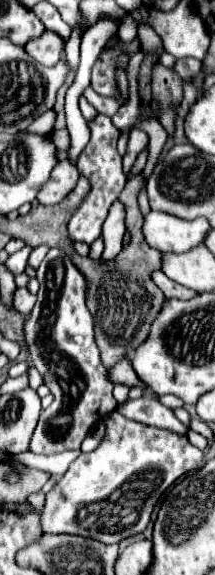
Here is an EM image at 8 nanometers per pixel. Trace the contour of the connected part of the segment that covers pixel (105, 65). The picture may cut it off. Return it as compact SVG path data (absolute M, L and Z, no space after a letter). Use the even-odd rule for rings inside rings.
M135 37L131 43L119 41L111 49L103 49L103 53L99 55L99 61L95 63L93 73L91 73L91 87L103 97L115 97L121 101L123 97L117 87L117 71L119 71L117 61L121 55L133 57L139 51L139 47L141 47L141 39Z

